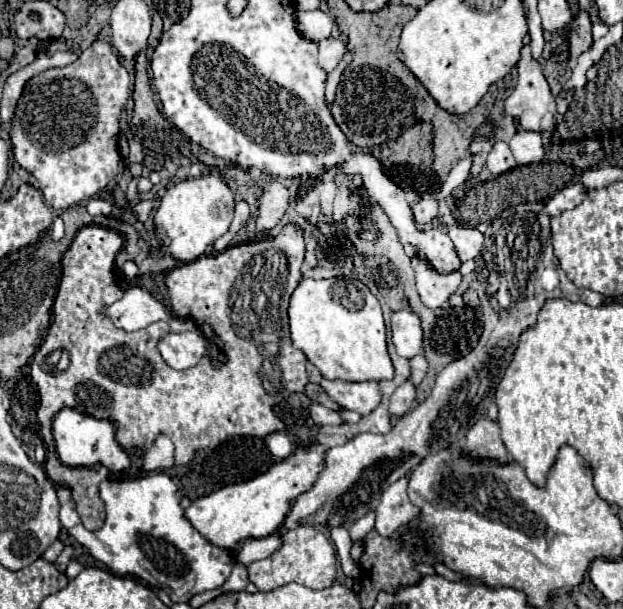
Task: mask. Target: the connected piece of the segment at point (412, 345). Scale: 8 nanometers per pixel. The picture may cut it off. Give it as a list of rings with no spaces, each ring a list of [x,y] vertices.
[[[398,310],[390,318],[392,344],[402,358],[414,358],[422,352],[422,328],[412,310]]]

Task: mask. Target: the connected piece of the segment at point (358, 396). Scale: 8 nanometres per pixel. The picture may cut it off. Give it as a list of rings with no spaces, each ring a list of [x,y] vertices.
[[[324,378],[320,386],[338,406],[354,410],[362,416],[370,414],[380,404],[378,382],[344,382]]]

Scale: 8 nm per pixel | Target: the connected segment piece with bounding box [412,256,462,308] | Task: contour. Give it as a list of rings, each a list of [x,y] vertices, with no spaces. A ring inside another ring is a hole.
[[[412,258],[412,268],[416,274],[416,288],[422,298],[422,302],[428,308],[440,308],[448,302],[450,294],[454,294],[462,282],[462,276],[456,274],[438,274],[430,264],[426,264],[422,258]]]

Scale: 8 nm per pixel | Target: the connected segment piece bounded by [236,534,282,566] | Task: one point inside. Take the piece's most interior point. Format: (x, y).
(253, 549)

